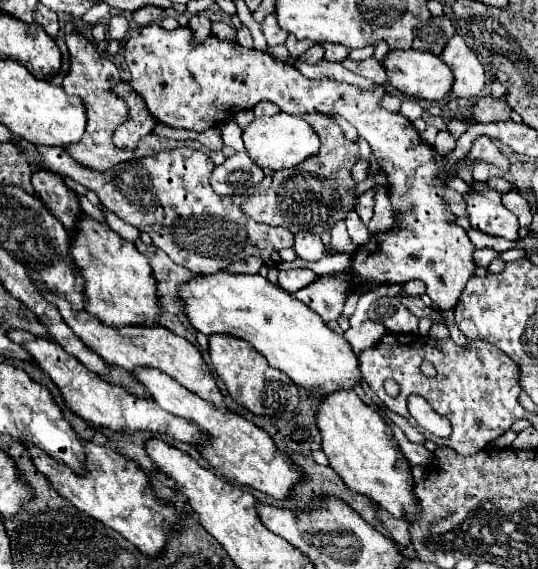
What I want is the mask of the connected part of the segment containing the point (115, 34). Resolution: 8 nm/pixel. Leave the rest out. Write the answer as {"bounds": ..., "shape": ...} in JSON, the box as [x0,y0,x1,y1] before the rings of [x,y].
{"bounds":[109,16,129,42],"shape":[[[113,16],[111,20],[109,20],[109,36],[113,38],[113,40],[119,40],[119,42],[123,42],[125,40],[125,36],[127,36],[127,28],[129,28],[129,22],[127,22],[127,18],[125,16]]]}

